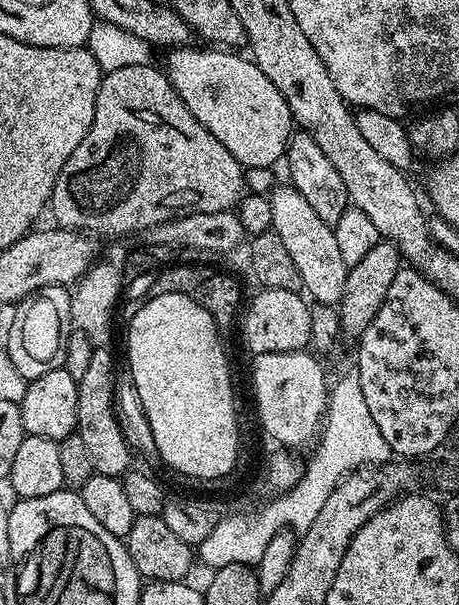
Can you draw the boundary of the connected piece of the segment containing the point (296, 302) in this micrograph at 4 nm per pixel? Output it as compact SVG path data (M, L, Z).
M262 288L258 290L258 293L245 305L244 315L240 320L240 328L242 324L242 340L246 343L246 348L250 351L250 354L259 356L260 354L284 354L285 352L300 352L303 351L310 344L310 335L312 334L312 318L310 317L310 304L308 303L307 297L303 295L301 291L293 292L292 290L272 290L271 288Z

